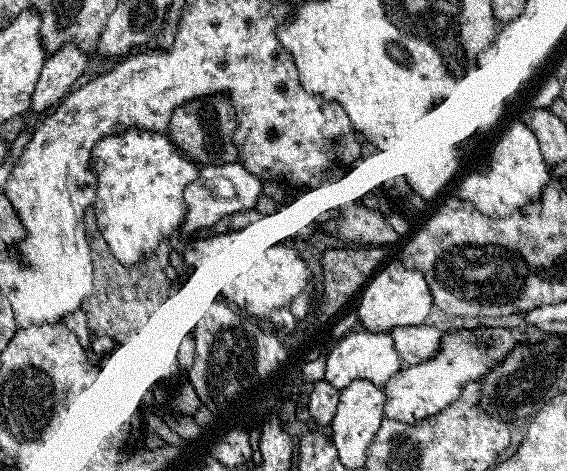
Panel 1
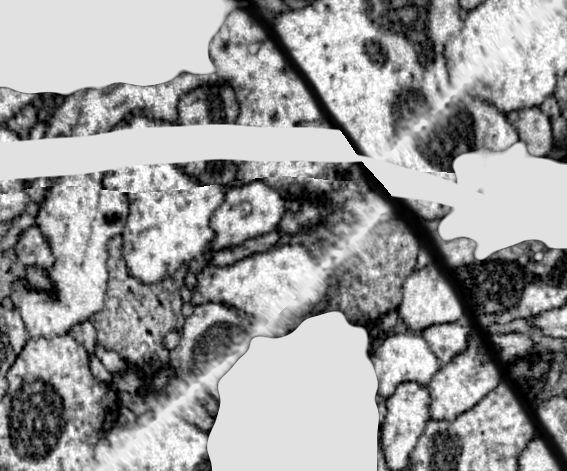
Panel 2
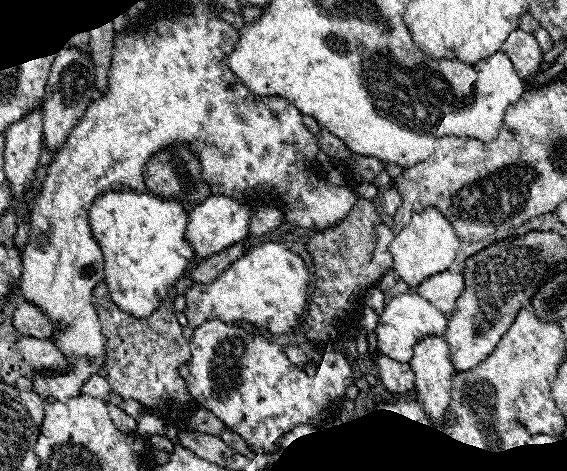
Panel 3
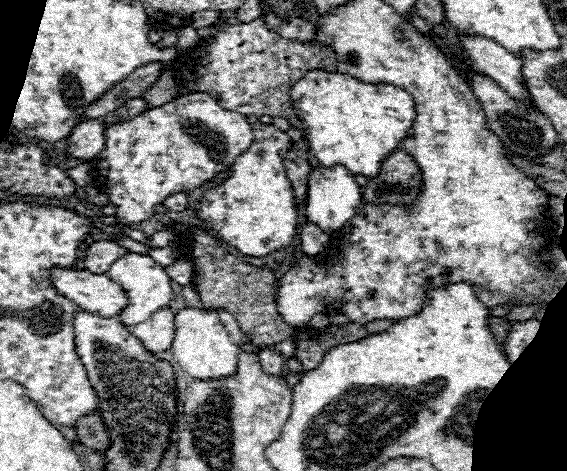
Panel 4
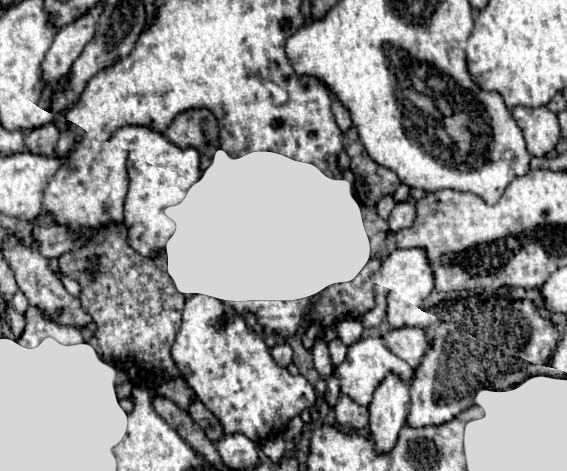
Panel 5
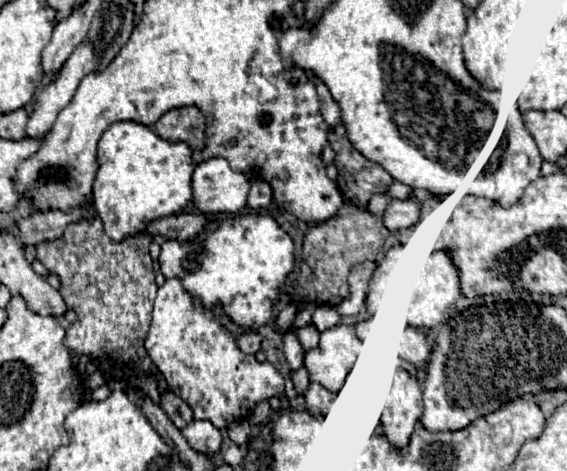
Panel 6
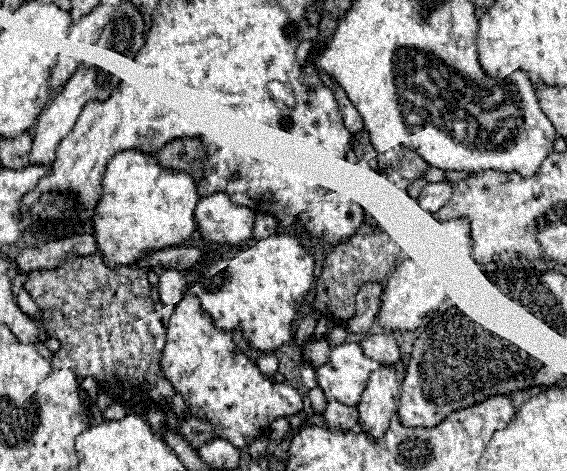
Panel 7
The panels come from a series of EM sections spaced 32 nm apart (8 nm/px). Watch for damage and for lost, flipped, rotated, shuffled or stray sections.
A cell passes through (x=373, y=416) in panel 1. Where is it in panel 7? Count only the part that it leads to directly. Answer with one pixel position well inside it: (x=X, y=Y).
(x=380, y=400)

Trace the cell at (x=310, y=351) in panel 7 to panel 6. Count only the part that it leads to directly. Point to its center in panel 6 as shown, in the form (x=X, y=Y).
(x=308, y=336)

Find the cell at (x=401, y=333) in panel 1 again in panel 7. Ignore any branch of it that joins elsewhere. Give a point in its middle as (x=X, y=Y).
(x=381, y=348)

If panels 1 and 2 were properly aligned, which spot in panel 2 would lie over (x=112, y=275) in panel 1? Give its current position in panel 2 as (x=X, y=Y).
(x=126, y=294)

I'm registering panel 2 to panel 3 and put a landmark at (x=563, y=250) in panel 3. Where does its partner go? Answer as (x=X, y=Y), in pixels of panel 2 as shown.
(x=537, y=353)

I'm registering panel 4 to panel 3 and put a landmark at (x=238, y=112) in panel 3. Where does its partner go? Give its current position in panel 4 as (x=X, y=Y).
(x=420, y=267)

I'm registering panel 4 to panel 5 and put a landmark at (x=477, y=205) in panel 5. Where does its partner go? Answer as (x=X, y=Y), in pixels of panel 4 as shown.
(x=267, y=441)

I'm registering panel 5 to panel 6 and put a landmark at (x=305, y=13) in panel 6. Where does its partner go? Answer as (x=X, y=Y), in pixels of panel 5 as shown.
(x=313, y=15)

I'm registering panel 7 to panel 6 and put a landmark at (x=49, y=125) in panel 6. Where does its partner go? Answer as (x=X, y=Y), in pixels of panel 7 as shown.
(x=51, y=154)

